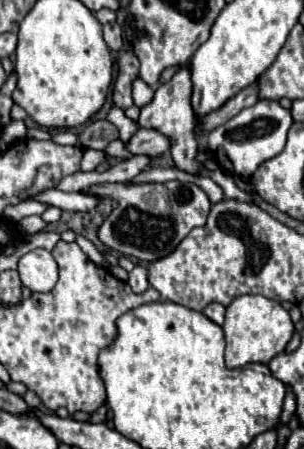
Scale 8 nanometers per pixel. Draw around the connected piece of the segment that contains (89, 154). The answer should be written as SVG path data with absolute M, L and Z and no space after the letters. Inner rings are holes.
M85 150L79 170L81 170L81 172L91 172L91 170L95 170L103 160L105 160L105 152L101 152L101 150Z

